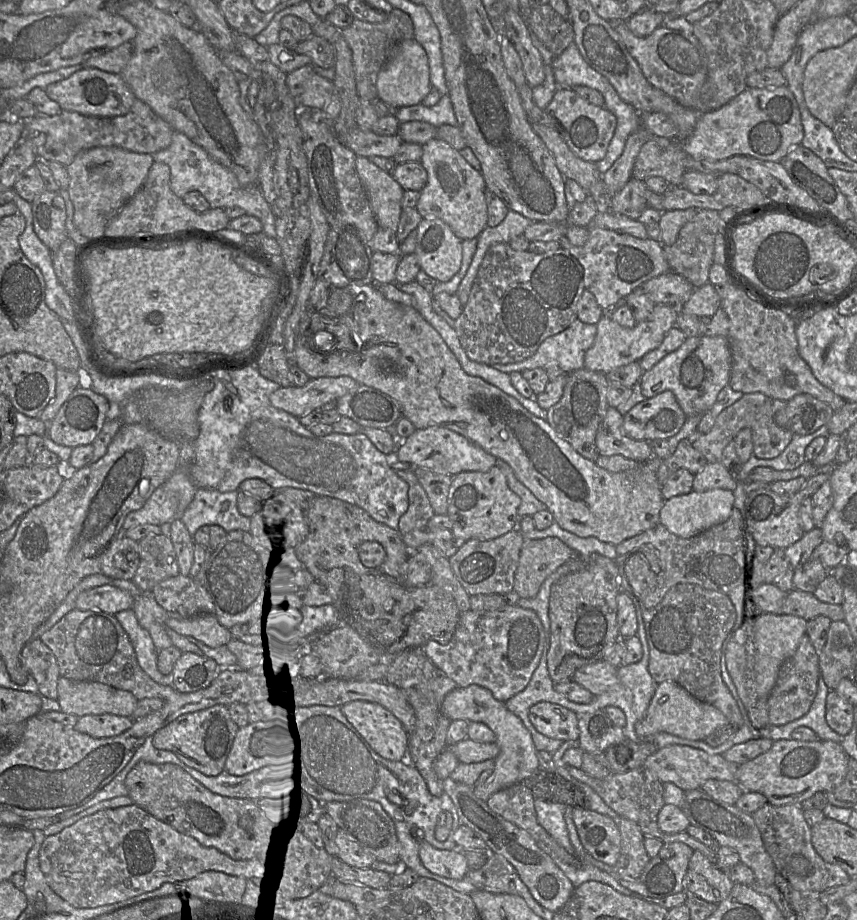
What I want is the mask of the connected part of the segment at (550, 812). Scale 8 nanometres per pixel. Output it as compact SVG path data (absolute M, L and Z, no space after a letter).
M534 799L534 808L539 825L569 854L575 855L564 818L567 807L571 806Z

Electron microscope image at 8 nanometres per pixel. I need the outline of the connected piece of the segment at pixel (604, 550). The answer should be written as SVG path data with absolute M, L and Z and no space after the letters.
M553 523L545 530L533 530L529 533L522 533L525 540L544 539L548 537L555 537L565 543L568 547L576 550L579 557L588 561L592 555L602 555L611 560L617 558L616 547L612 544L604 543L594 537L581 538L564 529L557 523Z

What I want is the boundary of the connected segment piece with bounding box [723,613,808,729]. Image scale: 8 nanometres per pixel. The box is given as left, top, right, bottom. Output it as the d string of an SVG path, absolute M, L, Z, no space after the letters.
M763 613L755 618L746 618L724 649L727 672L752 726L756 729L769 725L769 695L780 668L798 649L801 638L806 634L807 624L805 619L794 615Z

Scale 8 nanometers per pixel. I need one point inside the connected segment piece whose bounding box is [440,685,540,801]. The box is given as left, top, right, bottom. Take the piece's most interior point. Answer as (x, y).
(517, 759)

